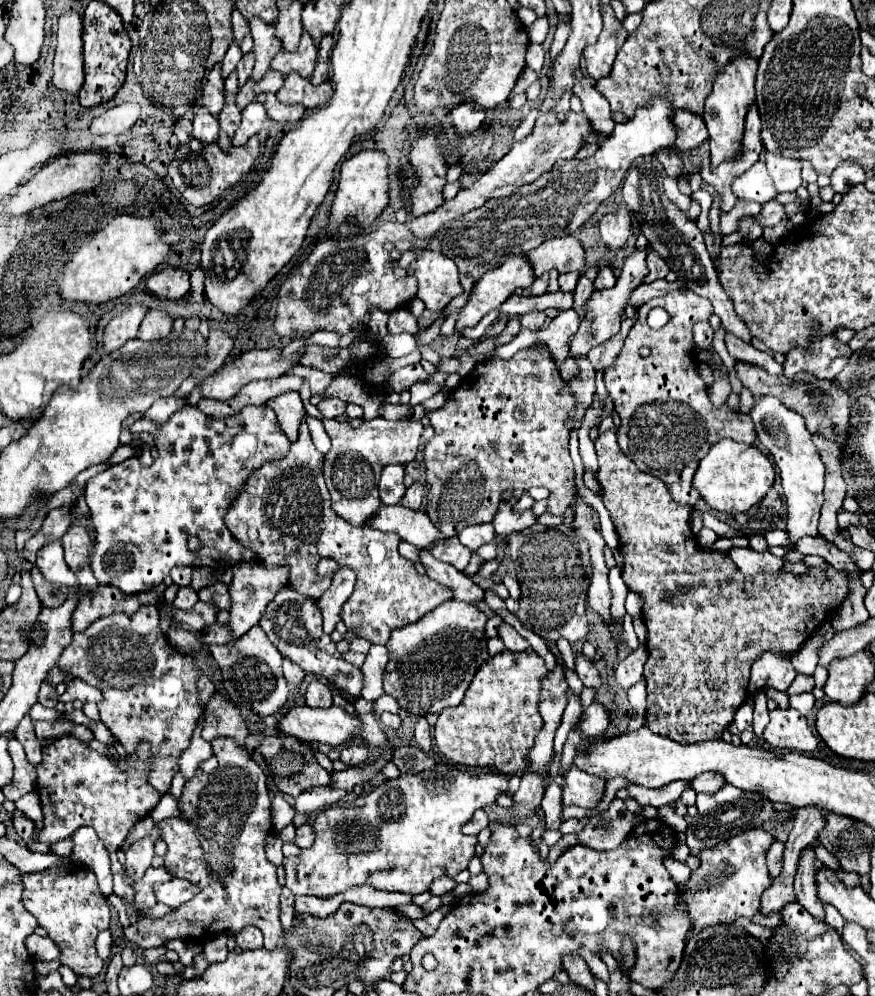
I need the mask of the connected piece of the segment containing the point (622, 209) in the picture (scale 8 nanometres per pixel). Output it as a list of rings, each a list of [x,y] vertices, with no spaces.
[[[619,206],[615,212],[605,214],[599,222],[599,232],[609,254],[615,256],[631,236],[631,218],[627,206]]]

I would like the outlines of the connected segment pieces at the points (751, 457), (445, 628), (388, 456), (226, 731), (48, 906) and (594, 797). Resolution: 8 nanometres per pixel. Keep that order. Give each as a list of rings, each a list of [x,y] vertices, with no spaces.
[[[719,440],[709,448],[705,458],[699,462],[699,468],[693,478],[693,488],[713,510],[739,514],[747,512],[753,504],[761,502],[767,490],[773,486],[773,480],[775,480],[773,462],[759,448],[739,444],[735,440]]]
[[[447,600],[439,604],[433,612],[423,616],[417,624],[409,624],[391,632],[387,642],[389,648],[389,664],[385,668],[383,690],[385,694],[393,696],[401,708],[407,712],[421,716],[421,714],[439,714],[447,706],[457,706],[463,700],[467,686],[471,684],[475,672],[489,660],[487,652],[487,636],[485,636],[487,616],[475,604]]]
[[[305,380],[305,388],[299,390],[299,394],[307,414],[319,418],[331,438],[331,450],[327,452],[325,464],[323,464],[323,476],[331,492],[331,508],[337,516],[341,516],[349,524],[363,526],[367,518],[375,514],[377,508],[381,506],[379,492],[377,492],[381,468],[385,464],[407,464],[415,458],[421,434],[423,434],[423,424],[415,418],[387,420],[377,416],[353,428],[347,418],[323,418],[317,406],[309,402],[311,392],[307,388],[307,380]]]
[[[213,696],[207,704],[203,738],[211,742],[221,736],[233,738],[237,744],[245,744],[249,736],[249,726],[247,720],[241,716],[241,712],[225,696]]]
[[[69,864],[69,866],[59,866],[59,868],[49,868],[47,872],[35,872],[35,874],[23,874],[23,904],[27,906],[27,910],[37,918],[39,926],[43,926],[49,934],[49,938],[57,944],[61,956],[59,962],[63,966],[69,966],[77,976],[87,976],[87,978],[95,978],[99,976],[101,968],[103,968],[103,960],[99,958],[97,950],[95,950],[95,938],[101,930],[109,928],[109,920],[111,920],[111,912],[109,906],[105,902],[105,896],[99,892],[97,888],[97,878],[95,874],[79,864]]]
[[[571,764],[569,770],[565,770],[563,778],[567,780],[563,786],[565,806],[575,804],[583,808],[595,808],[605,794],[607,782],[601,776],[591,776],[589,772],[575,768],[575,764]]]

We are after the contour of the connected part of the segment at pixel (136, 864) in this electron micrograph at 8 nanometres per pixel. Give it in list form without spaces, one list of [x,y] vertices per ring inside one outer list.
[[[153,826],[153,830],[151,830],[151,834],[147,836],[147,838],[143,838],[143,840],[139,840],[139,842],[133,842],[129,848],[127,848],[127,852],[125,852],[125,856],[127,856],[127,872],[129,872],[129,876],[137,882],[139,878],[143,878],[143,874],[145,874],[145,870],[151,866],[151,860],[153,860],[153,844],[157,842],[157,840],[161,840],[161,832],[159,832],[159,828],[157,826]]]

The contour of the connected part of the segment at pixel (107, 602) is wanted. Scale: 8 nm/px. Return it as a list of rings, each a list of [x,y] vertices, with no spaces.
[[[161,584],[159,588],[161,590],[153,588],[151,592],[139,592],[139,594],[135,592],[131,596],[111,586],[99,586],[93,596],[83,592],[83,588],[77,588],[79,604],[77,604],[77,610],[73,612],[73,632],[85,632],[101,616],[111,616],[115,612],[133,614],[145,604],[155,604],[155,606],[161,604],[165,586]]]

